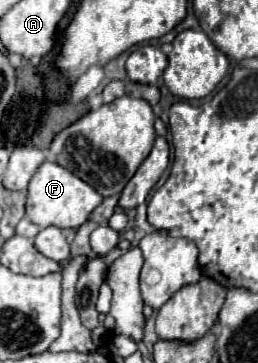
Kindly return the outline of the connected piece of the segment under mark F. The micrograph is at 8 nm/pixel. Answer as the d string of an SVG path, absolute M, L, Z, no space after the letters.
M45 161L37 173L33 175L31 183L29 183L29 195L27 195L27 217L43 227L55 225L61 229L77 229L81 227L89 215L93 213L93 209L103 201L103 197L85 181L81 181L77 175L73 175L71 171L67 171L65 167Z

